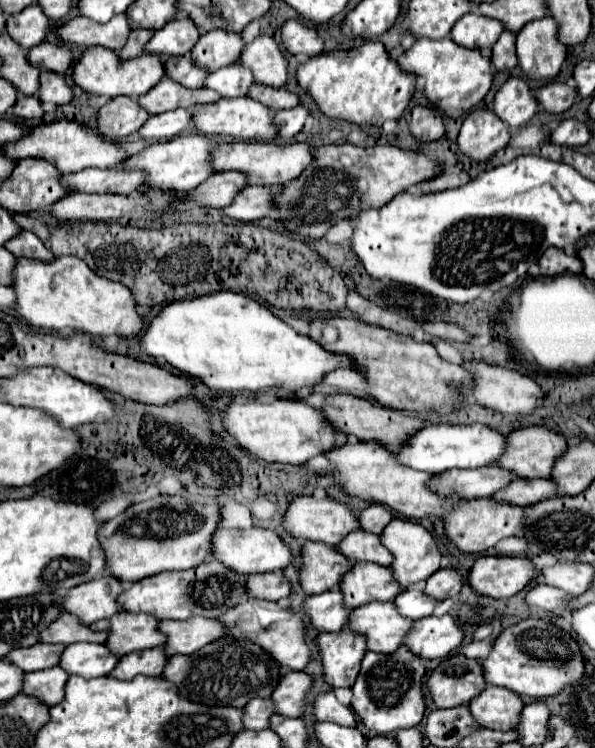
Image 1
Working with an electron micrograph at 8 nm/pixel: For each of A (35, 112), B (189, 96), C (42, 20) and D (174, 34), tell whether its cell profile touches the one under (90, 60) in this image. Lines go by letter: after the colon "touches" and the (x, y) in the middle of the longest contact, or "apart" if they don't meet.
A: apart
B: touches (151, 88)
C: apart
D: touches (155, 53)

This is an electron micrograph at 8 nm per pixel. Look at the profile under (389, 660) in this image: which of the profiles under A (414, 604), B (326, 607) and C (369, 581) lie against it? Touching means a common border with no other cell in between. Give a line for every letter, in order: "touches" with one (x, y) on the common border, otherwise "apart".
A: apart
B: apart
C: apart

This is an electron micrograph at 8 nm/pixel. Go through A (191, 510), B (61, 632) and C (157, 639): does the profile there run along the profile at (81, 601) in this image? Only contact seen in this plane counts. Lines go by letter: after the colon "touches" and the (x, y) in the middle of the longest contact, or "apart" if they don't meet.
A: touches (117, 577)
B: touches (77, 616)
C: touches (115, 614)

